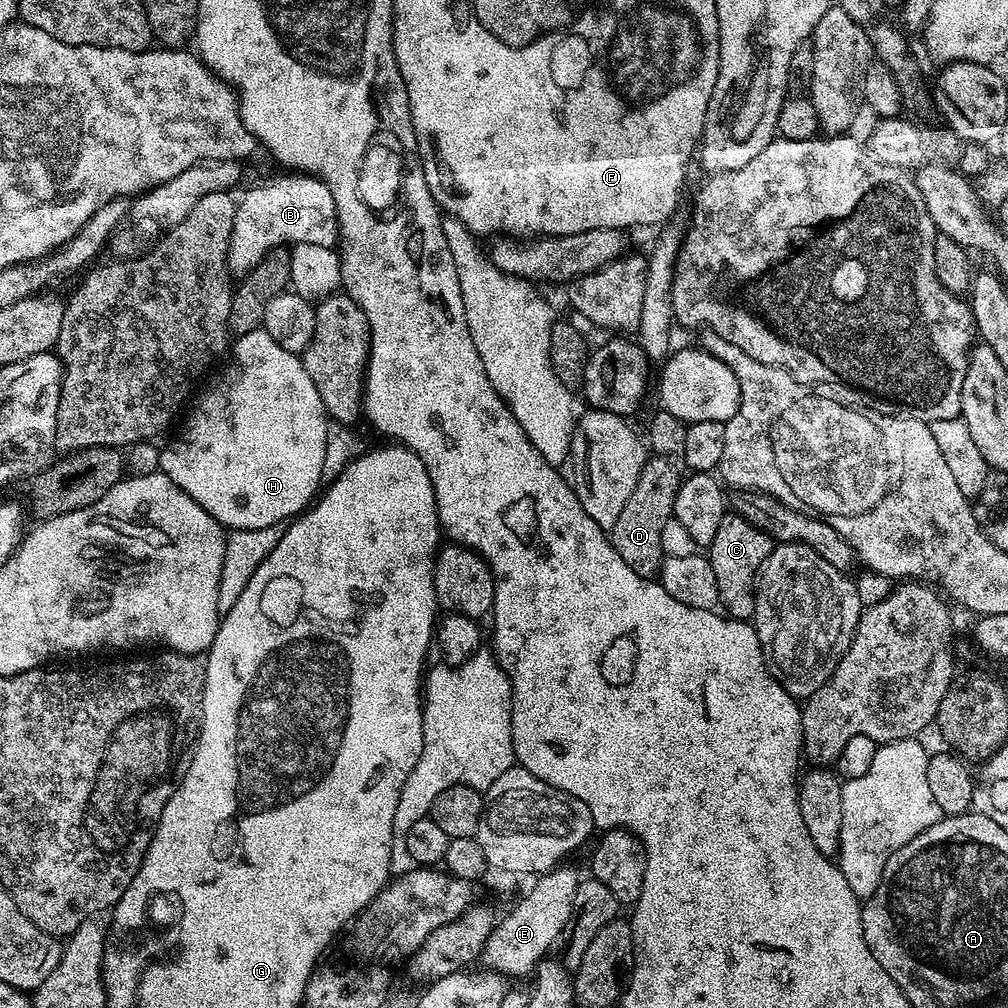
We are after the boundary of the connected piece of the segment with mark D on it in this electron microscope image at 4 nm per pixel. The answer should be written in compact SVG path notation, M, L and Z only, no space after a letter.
M661 456L645 459L642 474L638 474L638 486L634 486L634 494L630 494L622 514L618 514L618 522L611 526L610 539L614 550L618 550L622 562L626 562L634 574L652 578L660 571L660 564L665 557L662 528L673 517L674 498L680 489L681 479L681 469L673 461Z

